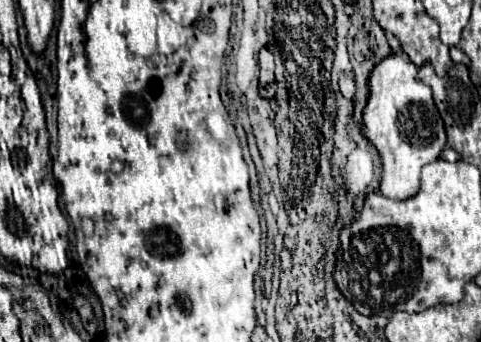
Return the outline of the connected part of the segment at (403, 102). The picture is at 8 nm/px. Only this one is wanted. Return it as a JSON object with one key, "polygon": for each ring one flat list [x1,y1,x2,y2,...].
{"polygon":[[389,55,371,73,371,95,363,111,363,133,383,159,379,191,389,199,409,199,419,191,421,167,437,161,445,149,447,133,431,97,431,87,417,81,417,67,401,55]]}

